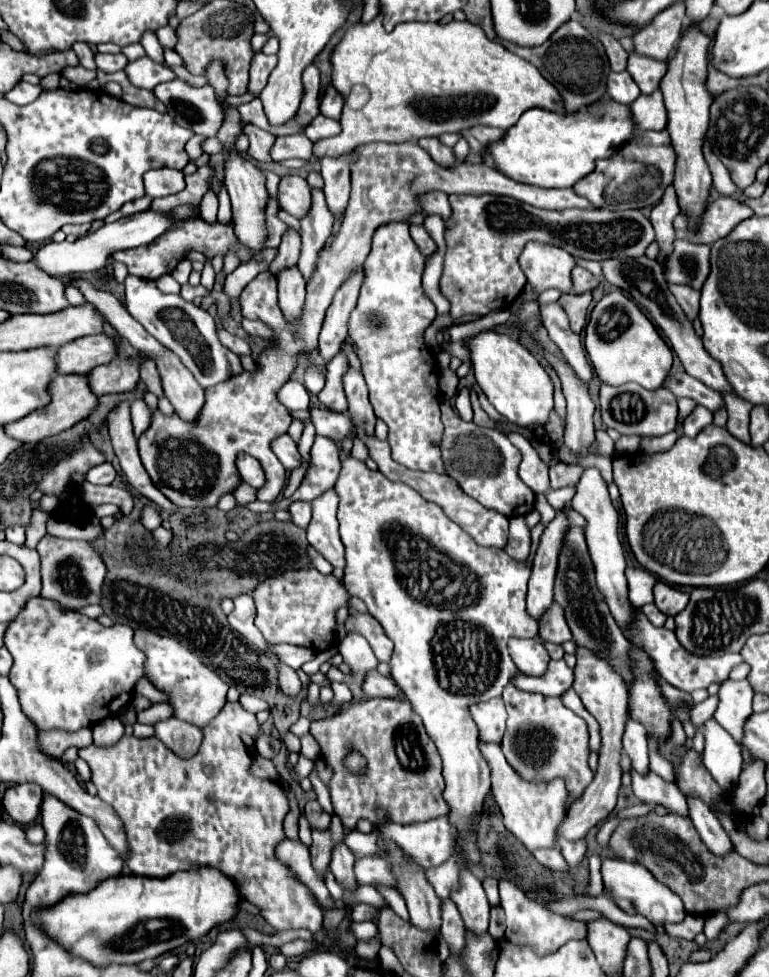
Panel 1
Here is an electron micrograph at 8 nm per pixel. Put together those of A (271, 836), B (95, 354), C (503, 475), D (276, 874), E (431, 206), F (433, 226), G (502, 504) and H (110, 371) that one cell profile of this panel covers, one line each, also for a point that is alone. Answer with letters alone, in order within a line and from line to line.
A D
B
C G
E
F
H

